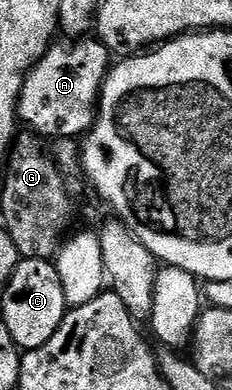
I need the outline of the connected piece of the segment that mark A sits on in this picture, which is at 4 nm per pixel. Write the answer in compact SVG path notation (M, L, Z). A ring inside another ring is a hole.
M91 36L78 40L59 40L45 52L45 56L23 80L19 97L18 121L28 131L50 138L82 139L95 126L99 112L99 96L103 93L113 55L104 42Z

